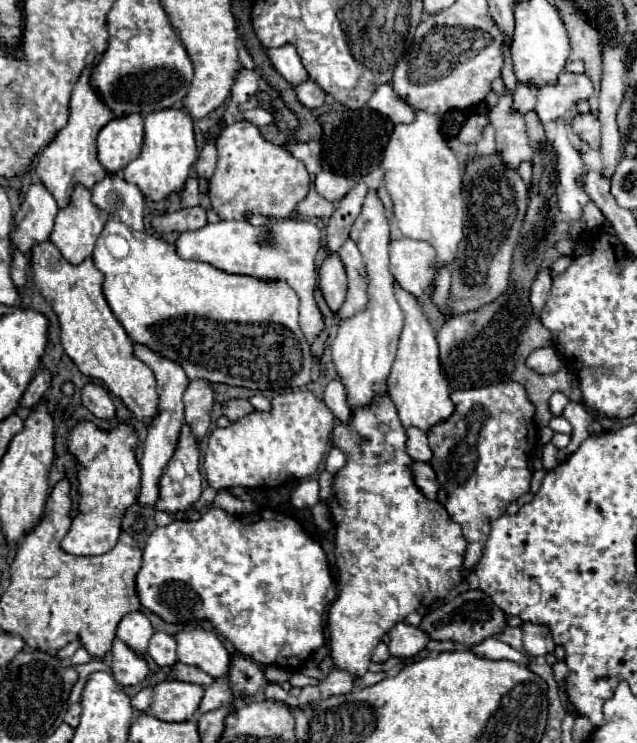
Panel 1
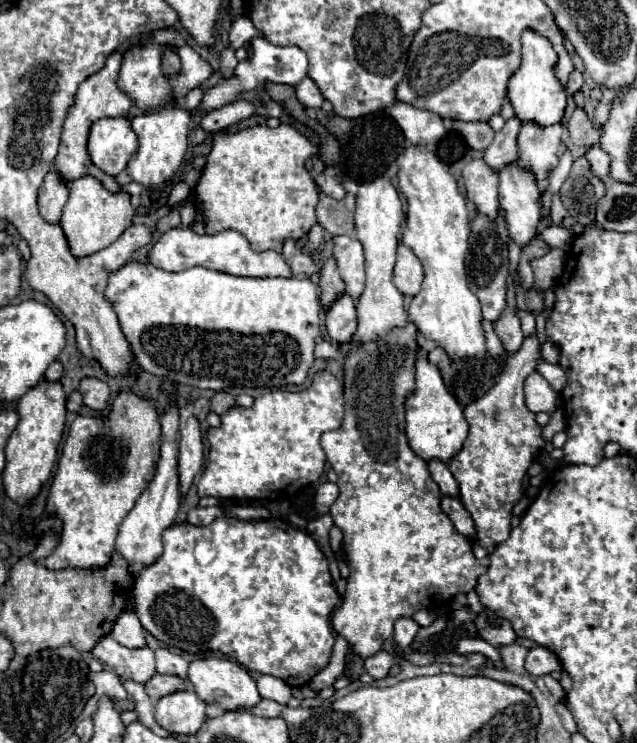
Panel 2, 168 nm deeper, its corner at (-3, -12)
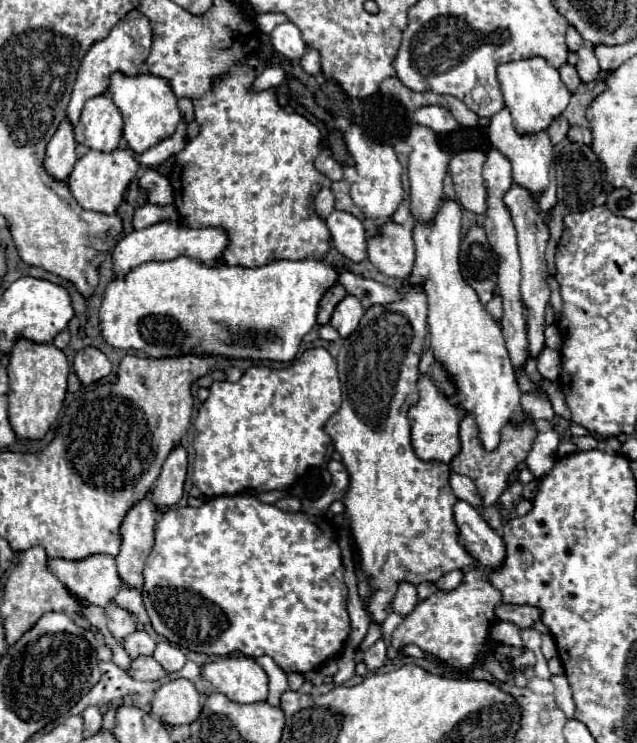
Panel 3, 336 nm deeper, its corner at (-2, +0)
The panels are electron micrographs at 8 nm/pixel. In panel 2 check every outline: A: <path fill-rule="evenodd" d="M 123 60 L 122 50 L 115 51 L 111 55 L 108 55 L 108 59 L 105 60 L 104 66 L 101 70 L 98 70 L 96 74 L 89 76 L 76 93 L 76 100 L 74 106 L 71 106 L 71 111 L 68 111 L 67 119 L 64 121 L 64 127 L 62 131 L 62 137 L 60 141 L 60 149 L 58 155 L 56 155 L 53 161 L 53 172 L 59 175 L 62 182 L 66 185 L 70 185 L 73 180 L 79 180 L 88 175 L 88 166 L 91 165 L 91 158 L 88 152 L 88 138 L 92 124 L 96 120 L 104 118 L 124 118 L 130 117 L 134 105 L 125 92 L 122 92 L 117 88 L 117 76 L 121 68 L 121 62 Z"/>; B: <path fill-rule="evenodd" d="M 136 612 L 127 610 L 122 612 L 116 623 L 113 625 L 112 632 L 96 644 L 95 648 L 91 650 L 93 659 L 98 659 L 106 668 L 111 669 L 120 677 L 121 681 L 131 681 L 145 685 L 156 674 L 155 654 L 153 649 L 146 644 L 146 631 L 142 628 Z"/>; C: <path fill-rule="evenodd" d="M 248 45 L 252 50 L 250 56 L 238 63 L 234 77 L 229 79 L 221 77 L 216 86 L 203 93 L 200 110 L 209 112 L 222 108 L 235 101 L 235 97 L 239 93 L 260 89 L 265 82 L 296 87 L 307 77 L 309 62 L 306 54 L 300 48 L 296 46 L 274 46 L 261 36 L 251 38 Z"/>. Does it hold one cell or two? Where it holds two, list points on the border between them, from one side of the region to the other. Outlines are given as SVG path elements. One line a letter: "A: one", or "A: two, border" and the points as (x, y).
A: one
B: two, border (108, 635), (126, 647), (146, 646)
C: one

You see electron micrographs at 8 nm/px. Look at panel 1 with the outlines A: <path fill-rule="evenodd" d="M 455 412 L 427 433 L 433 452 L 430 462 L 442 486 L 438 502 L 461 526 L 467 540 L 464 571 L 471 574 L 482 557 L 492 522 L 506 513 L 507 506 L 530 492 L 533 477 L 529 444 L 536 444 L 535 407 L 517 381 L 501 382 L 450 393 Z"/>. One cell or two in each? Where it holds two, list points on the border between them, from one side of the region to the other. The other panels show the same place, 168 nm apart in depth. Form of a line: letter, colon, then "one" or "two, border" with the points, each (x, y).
A: one

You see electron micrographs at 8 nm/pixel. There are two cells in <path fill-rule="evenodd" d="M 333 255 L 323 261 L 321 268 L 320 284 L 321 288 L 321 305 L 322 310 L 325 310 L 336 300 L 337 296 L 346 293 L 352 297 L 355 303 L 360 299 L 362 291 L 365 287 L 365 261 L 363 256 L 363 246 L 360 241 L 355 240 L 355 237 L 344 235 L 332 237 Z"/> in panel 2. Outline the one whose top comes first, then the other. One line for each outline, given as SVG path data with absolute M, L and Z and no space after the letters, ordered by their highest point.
M344 235L332 237L333 256L337 270L344 282L345 293L357 303L365 287L365 261L363 246L355 237Z
M331 255L331 258L323 261L323 265L321 268L319 288L322 290L320 298L322 310L325 310L336 300L337 296L345 293L345 286L337 270L336 258L333 255Z

